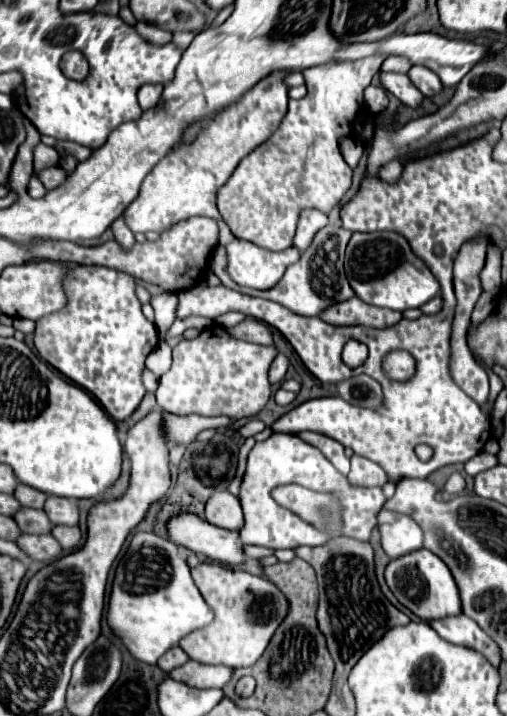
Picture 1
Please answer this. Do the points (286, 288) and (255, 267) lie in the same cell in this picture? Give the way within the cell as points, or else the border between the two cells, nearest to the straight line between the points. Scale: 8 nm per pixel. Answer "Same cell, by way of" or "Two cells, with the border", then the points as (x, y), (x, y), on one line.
Two cells, with the border (251, 288), (258, 289), (259, 291), (266, 291), (270, 288), (273, 288), (282, 279), (282, 276), (286, 273), (286, 268), (290, 267)

